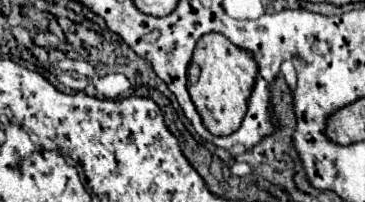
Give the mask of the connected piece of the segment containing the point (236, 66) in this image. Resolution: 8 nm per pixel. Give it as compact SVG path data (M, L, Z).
M206 33L198 39L192 61L200 65L200 79L194 85L190 85L188 91L206 129L212 135L234 133L242 125L242 119L248 111L248 99L258 75L254 55L246 49L236 47L220 33Z

